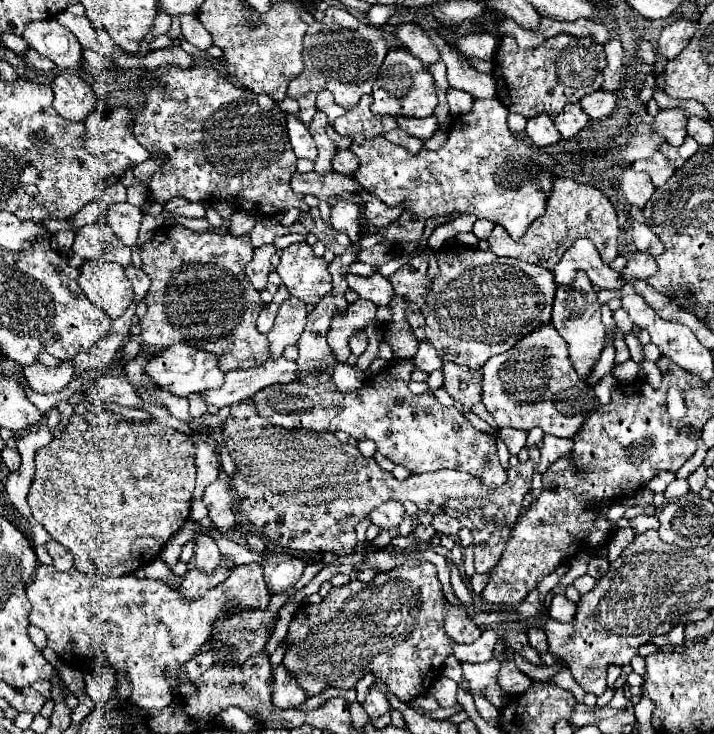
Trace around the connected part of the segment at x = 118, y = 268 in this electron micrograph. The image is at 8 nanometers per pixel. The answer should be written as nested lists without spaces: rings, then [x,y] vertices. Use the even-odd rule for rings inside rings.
[[[85,260],[77,282],[85,296],[113,320],[133,302],[133,288],[121,264],[109,260]]]

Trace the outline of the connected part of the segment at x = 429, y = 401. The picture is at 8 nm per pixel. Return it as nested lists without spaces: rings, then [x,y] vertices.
[[[401,360],[385,368],[381,374],[367,380],[359,390],[343,394],[333,380],[315,388],[299,382],[273,384],[255,394],[259,416],[281,428],[309,428],[317,432],[343,430],[355,440],[373,440],[377,450],[393,464],[405,466],[411,474],[433,472],[439,468],[455,468],[479,478],[485,486],[497,488],[507,480],[495,448],[495,438],[481,434],[457,410],[439,404],[433,392],[411,394],[409,382],[415,366],[411,360]]]

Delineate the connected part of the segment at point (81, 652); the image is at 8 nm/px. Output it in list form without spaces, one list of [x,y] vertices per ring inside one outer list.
[[[257,562],[243,564],[233,568],[231,576],[209,590],[203,598],[195,602],[187,602],[179,590],[165,586],[161,580],[139,580],[135,576],[119,576],[119,578],[95,578],[83,576],[75,568],[69,572],[59,572],[55,566],[39,566],[33,582],[27,586],[27,598],[33,606],[29,614],[29,622],[39,626],[47,634],[47,646],[59,654],[61,660],[71,662],[71,654],[78,659],[85,659],[89,670],[113,668],[117,674],[127,672],[133,682],[131,702],[139,708],[163,710],[173,702],[171,688],[167,684],[169,676],[179,676],[179,668],[199,654],[199,648],[211,636],[211,622],[215,618],[233,614],[235,602],[247,608],[267,608],[271,600],[271,592],[263,580],[263,568]]]

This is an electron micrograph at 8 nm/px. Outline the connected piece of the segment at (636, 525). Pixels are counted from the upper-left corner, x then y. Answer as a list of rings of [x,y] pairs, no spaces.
[[[641,514],[641,516],[635,516],[635,518],[629,522],[629,526],[635,530],[635,534],[643,534],[643,532],[647,532],[647,530],[657,530],[657,528],[659,528],[659,520],[657,520],[655,516],[645,516],[645,514]]]

